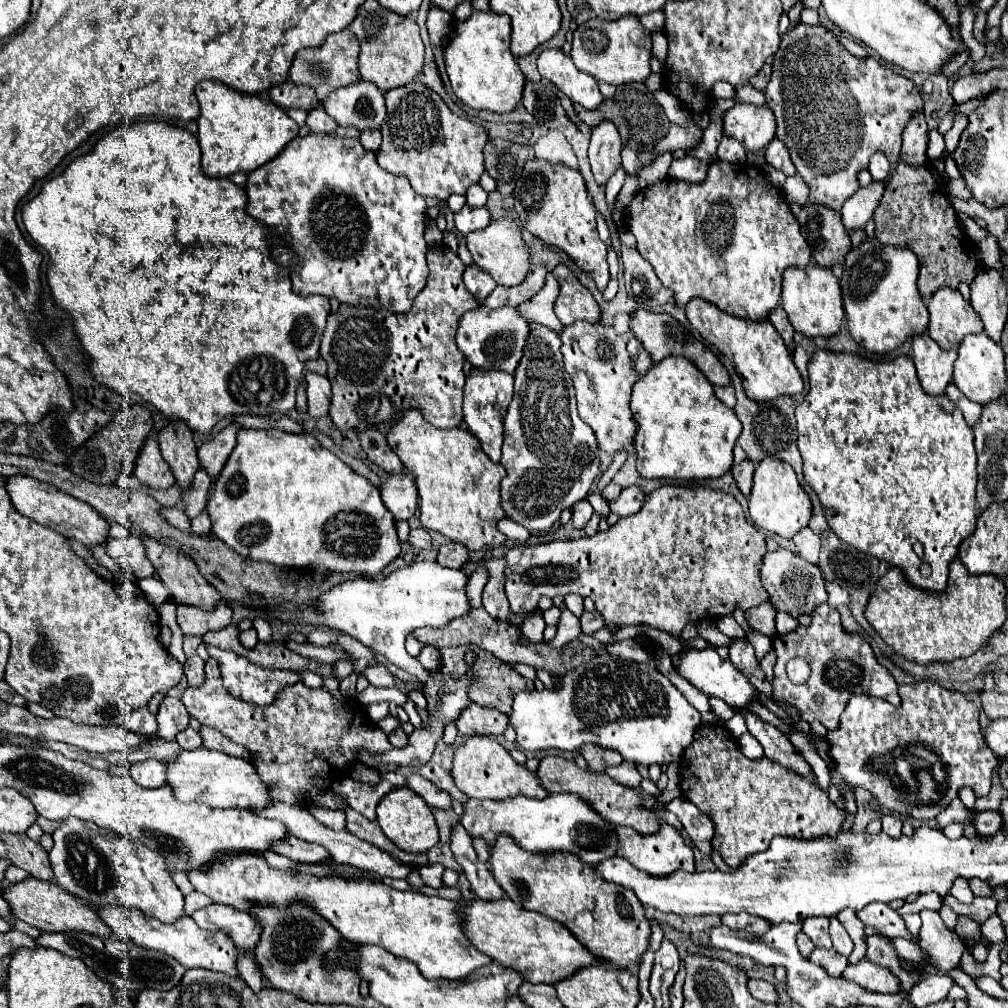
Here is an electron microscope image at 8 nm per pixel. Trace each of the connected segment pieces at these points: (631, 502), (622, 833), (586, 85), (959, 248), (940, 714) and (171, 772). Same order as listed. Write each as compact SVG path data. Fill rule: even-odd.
M628 487L628 489L622 489L616 501L610 501L610 511L620 517L628 517L640 511L642 501L644 501L644 493L640 491L640 487Z
M662 823L658 833L652 833L652 835L638 835L634 829L628 829L628 827L616 827L614 833L618 837L618 851L616 853L646 873L660 875L660 877L674 873L678 869L694 873L694 853L690 849L690 845L668 823Z
M560 49L542 51L536 63L540 75L552 81L572 103L578 103L584 109L596 109L604 101L598 81L592 75L578 71L570 55L564 55Z
M900 161L874 211L874 221L874 233L882 245L908 247L918 257L918 291L922 299L930 299L942 287L958 289L962 281L970 285L982 269L980 259L976 259L976 245L962 231L956 211L948 205L944 185L932 177L928 167L912 169Z
M936 681L902 685L900 697L902 703L894 707L872 695L854 695L840 717L840 727L828 731L830 757L842 775L844 787L870 789L890 811L918 821L934 819L958 797L962 787L970 787L976 797L988 795L998 757L984 745L976 705L960 693L946 691ZM918 745L938 755L942 773L916 773L910 779L902 779L896 773L894 759L880 757L884 753L902 753L906 747L910 751L910 747Z
M198 747L192 751L180 751L174 759L166 761L166 785L172 787L172 793L178 801L184 803L204 803L210 807L240 807L240 809L262 809L272 803L266 793L266 785L260 781L254 765L242 757L230 757L220 751L210 751L206 747Z

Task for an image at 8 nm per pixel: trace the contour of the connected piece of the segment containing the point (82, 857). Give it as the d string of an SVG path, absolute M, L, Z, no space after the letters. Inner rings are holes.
M68 819L52 833L54 847L50 849L50 863L54 877L68 893L98 905L136 907L142 913L172 923L184 915L184 895L172 881L172 873L160 853L148 849L144 843L132 843L112 831L100 829L92 821Z

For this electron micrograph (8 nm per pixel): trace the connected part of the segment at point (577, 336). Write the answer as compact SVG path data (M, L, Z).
M576 321L564 327L562 335L562 355L566 371L570 373L576 389L578 413L596 431L600 449L616 453L620 449L632 449L632 439L636 433L636 423L630 411L630 389L638 375L632 371L630 355L626 351L624 339L614 331L614 327L604 327L602 323Z

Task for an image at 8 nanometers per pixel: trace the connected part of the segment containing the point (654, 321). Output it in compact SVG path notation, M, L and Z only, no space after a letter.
M638 309L638 311L634 311L630 315L630 331L644 345L644 349L648 349L648 353L650 353L654 363L660 363L668 355L680 355L680 357L690 359L706 375L706 379L712 385L728 385L730 383L728 371L716 359L716 355L710 349L706 349L688 329L684 329L672 315L668 315L668 313L652 313L652 311L646 311L646 309Z

